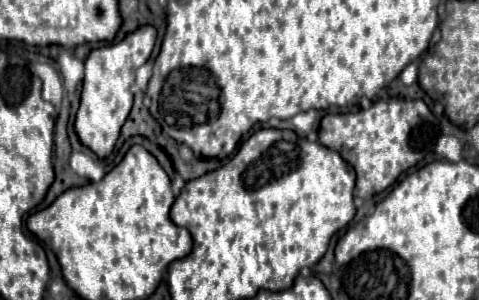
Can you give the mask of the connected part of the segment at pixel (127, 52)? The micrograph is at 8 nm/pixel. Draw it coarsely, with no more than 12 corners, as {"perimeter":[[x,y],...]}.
{"perimeter":[[156,28],[90,50],[74,128],[106,158]]}

